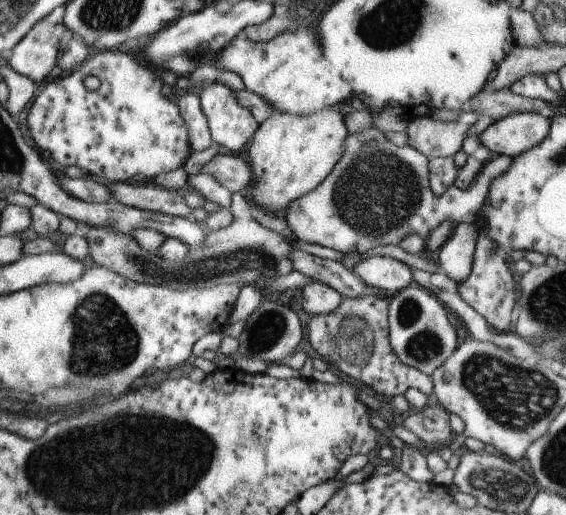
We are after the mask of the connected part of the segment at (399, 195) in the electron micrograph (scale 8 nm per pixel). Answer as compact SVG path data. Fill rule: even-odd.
M372 127L361 133L349 135L347 149L340 166L316 191L305 195L286 212L290 229L299 241L333 248L345 254L364 254L369 249L385 245L401 246L411 235L421 235L429 240L449 219L455 223L477 224L481 205L489 193L495 174L480 172L471 187L461 191L451 186L446 194L437 197L431 189L431 167L429 157L417 147L399 146L387 139L383 129Z

